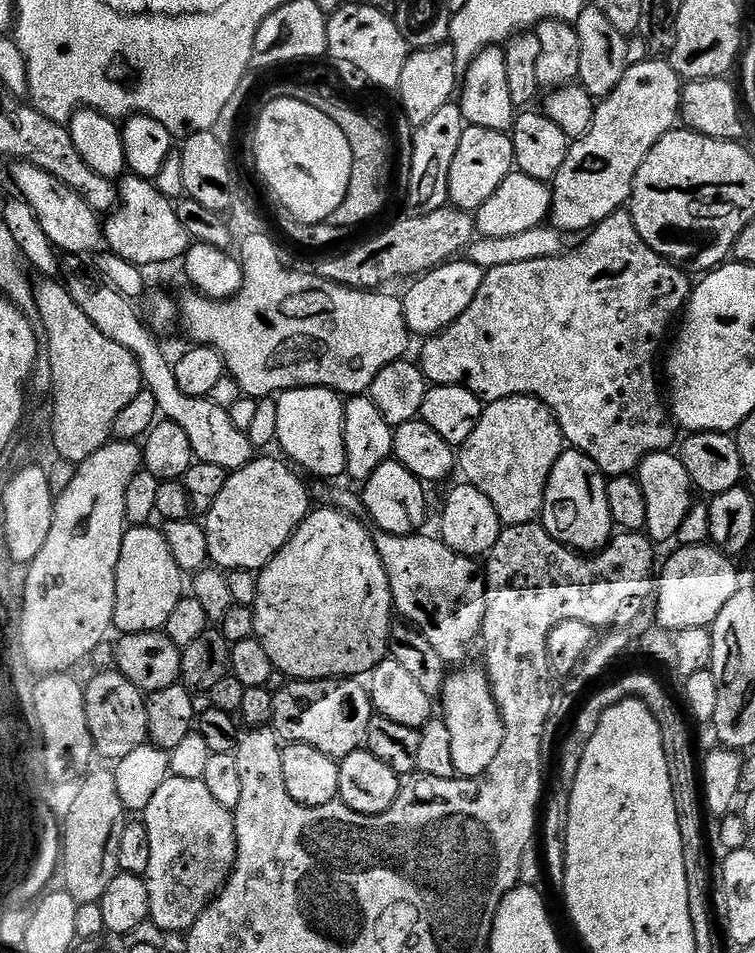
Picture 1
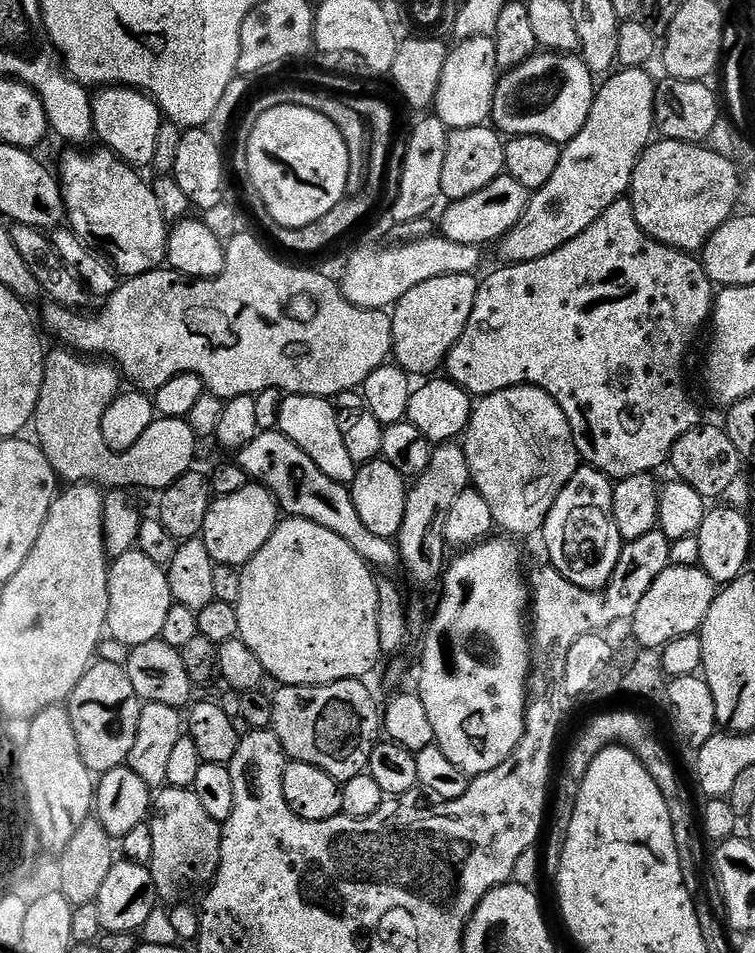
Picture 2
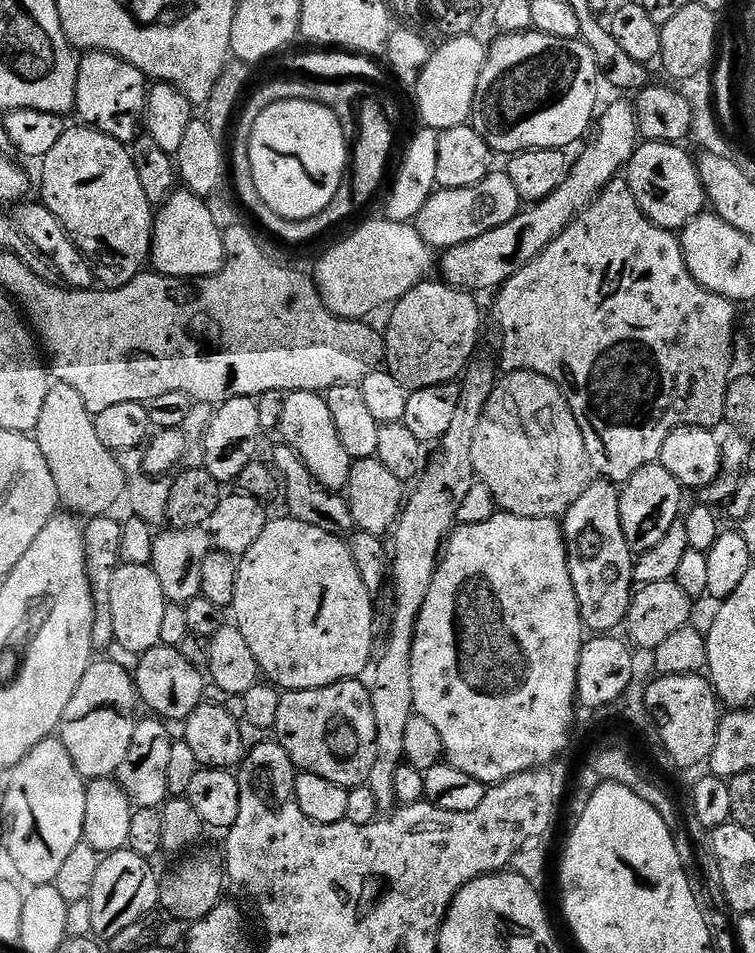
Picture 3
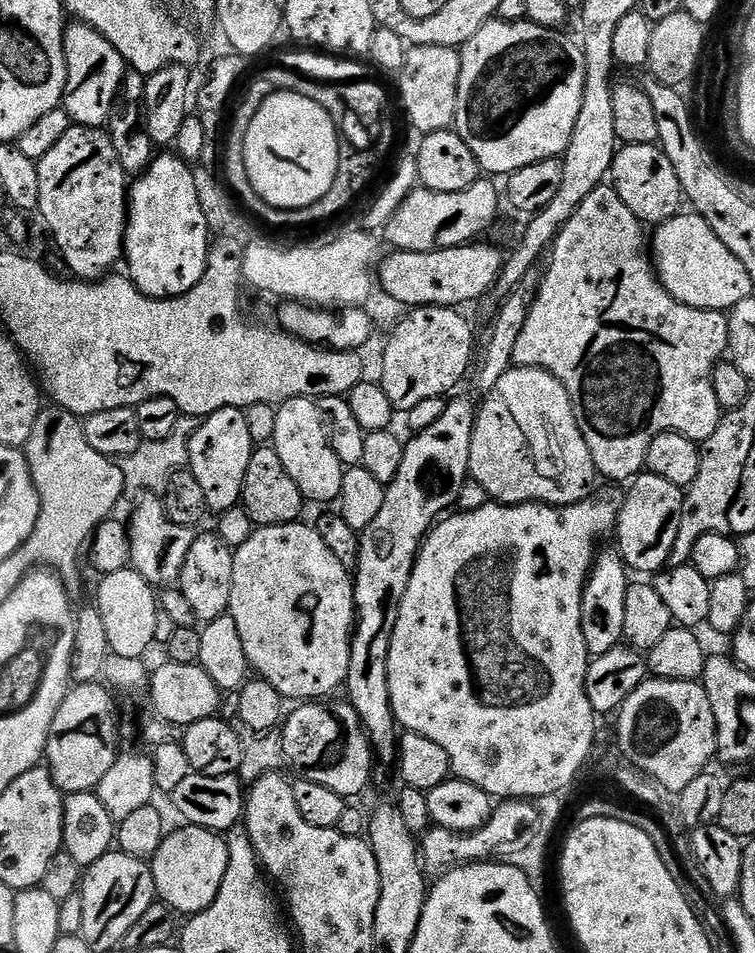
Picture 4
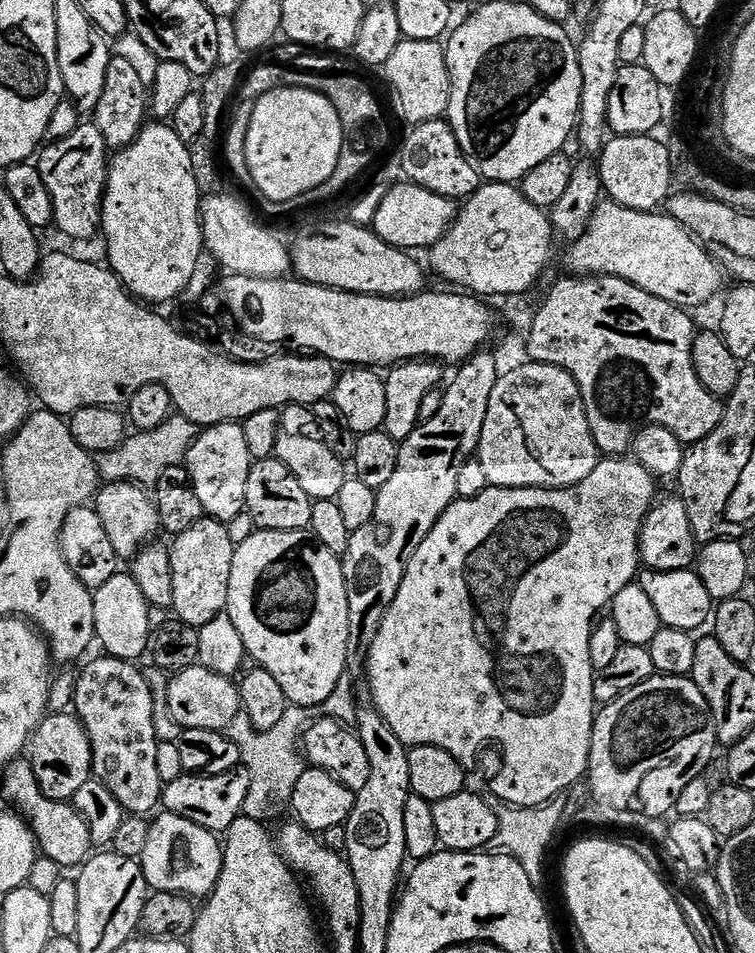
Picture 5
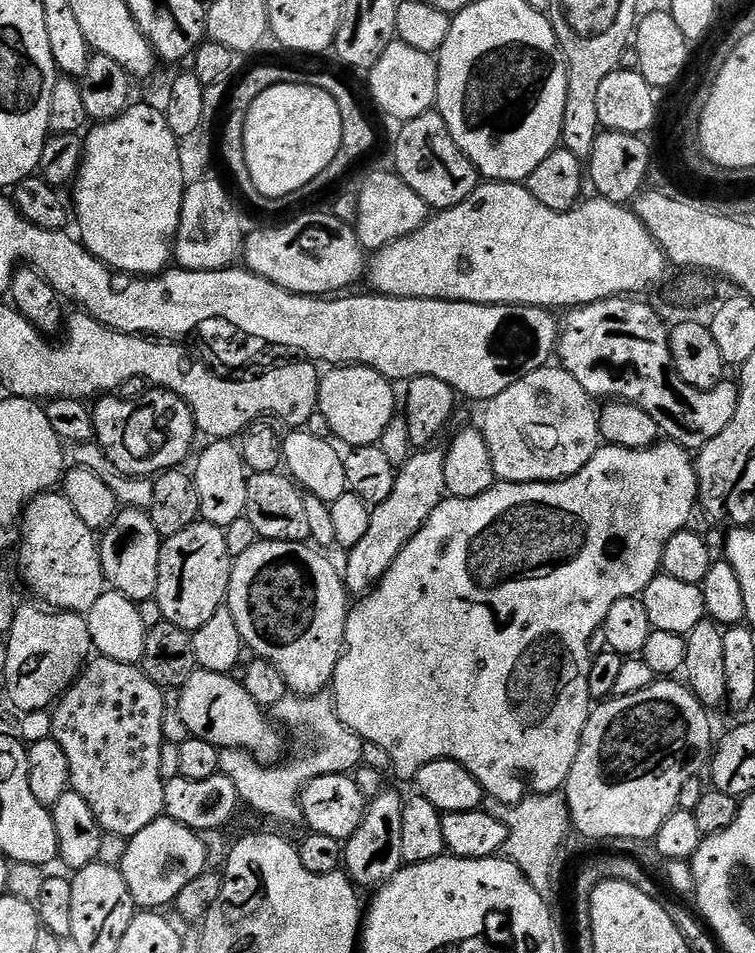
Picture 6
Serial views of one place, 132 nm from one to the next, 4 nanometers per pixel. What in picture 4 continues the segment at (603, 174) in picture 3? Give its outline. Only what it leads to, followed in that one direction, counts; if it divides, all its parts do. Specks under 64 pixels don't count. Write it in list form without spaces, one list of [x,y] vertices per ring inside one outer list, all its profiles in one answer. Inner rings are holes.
[[[469,242],[458,248],[435,248],[433,252],[392,250],[378,265],[378,284],[392,300],[414,308],[456,308],[491,293],[504,268],[505,253],[492,244]]]

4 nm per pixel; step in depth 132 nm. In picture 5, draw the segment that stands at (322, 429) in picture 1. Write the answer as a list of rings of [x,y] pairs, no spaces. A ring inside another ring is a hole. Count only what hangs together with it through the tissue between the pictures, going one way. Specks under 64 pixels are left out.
[[[289,404],[280,412],[274,456],[284,463],[286,470],[290,470],[294,478],[298,478],[302,490],[306,490],[306,494],[313,502],[335,500],[338,490],[342,490],[342,482],[346,479],[346,464],[336,457],[330,446],[326,446],[326,442],[320,439],[317,432],[316,419],[311,407]]]

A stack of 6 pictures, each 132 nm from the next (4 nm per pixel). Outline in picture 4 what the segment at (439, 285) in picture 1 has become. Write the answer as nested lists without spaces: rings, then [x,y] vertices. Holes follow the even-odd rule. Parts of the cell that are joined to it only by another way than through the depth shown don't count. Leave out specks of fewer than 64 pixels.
[[[414,308],[407,314],[405,320],[396,324],[388,345],[384,348],[384,357],[380,360],[380,377],[378,383],[382,390],[386,390],[386,398],[390,398],[393,409],[397,413],[407,414],[418,406],[418,402],[426,402],[429,398],[447,397],[464,380],[474,364],[472,347],[476,340],[472,337],[472,324],[463,316],[463,311],[456,308]]]

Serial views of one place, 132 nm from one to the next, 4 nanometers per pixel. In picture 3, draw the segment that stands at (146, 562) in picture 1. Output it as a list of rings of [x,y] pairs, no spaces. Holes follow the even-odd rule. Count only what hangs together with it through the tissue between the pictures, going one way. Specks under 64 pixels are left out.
[[[121,563],[111,583],[110,603],[113,638],[117,645],[121,644],[128,652],[143,654],[160,644],[162,614],[166,614],[169,603],[162,594],[162,582],[158,582],[152,567]]]

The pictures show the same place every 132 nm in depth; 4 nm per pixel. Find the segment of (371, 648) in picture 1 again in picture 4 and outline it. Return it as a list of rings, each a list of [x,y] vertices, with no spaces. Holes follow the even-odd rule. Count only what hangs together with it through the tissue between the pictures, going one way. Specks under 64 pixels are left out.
[[[304,522],[295,524],[265,524],[257,527],[240,548],[234,552],[234,582],[230,590],[230,602],[228,612],[234,618],[238,626],[238,634],[242,637],[242,650],[246,650],[246,658],[249,665],[254,669],[255,675],[262,680],[268,680],[274,690],[278,690],[281,696],[292,702],[320,702],[331,694],[335,688],[343,689],[348,679],[350,670],[350,646],[352,645],[352,629],[356,619],[356,607],[354,606],[354,590],[352,582],[354,576],[349,568],[342,566],[338,558],[322,542],[322,538],[316,532],[315,527],[304,525]]]

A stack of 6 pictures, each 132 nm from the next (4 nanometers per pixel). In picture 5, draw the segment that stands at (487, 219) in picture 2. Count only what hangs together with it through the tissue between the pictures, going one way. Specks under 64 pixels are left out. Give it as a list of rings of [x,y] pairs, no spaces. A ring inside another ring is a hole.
[[[396,182],[389,188],[386,198],[382,198],[382,206],[378,206],[378,214],[374,218],[371,229],[378,238],[382,238],[395,248],[427,250],[433,248],[447,234],[457,215],[457,201],[434,194],[411,182]]]

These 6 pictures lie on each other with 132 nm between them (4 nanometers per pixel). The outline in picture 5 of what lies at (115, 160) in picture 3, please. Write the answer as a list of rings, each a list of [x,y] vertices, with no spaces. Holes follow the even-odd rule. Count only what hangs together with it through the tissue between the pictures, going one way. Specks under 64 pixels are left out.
[[[95,122],[80,123],[70,138],[51,141],[39,153],[38,167],[42,182],[50,192],[50,202],[54,204],[54,228],[62,235],[72,240],[88,240],[95,232],[97,235],[101,231],[100,207],[108,181],[109,159],[108,143],[102,134],[98,134]]]

